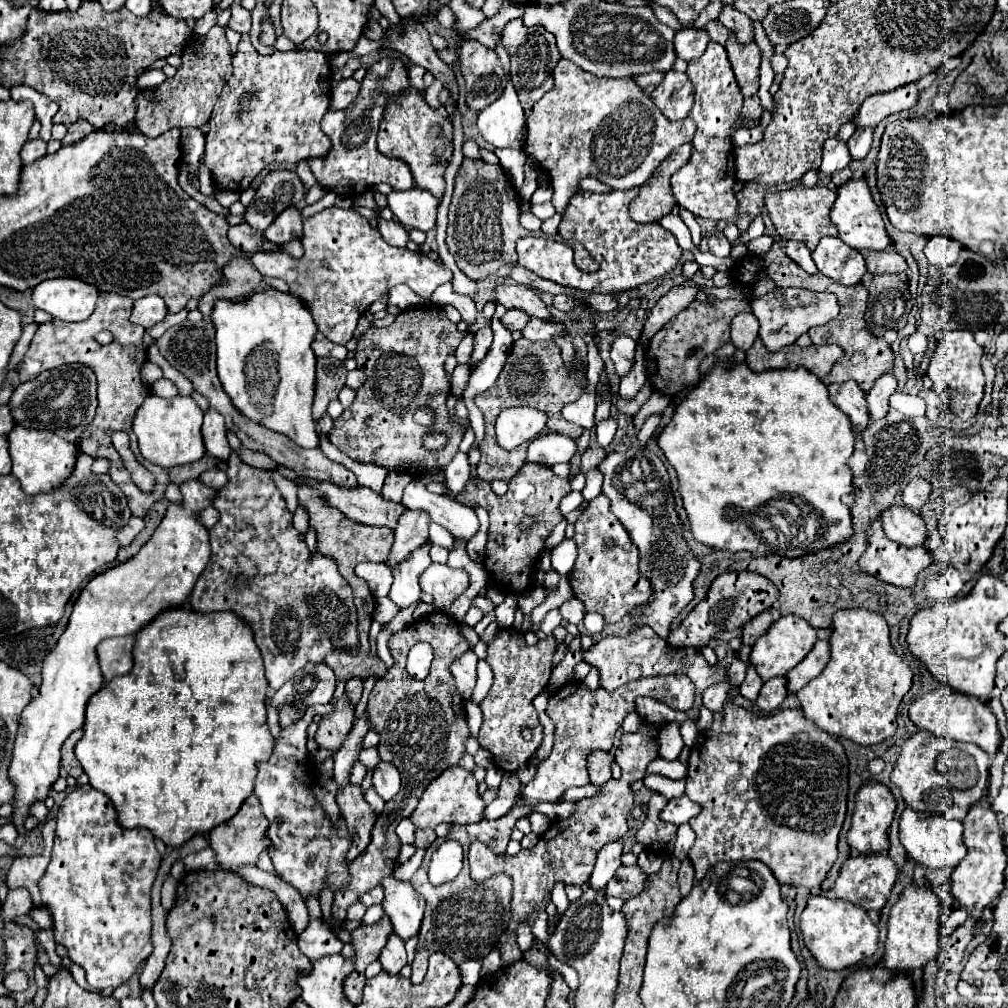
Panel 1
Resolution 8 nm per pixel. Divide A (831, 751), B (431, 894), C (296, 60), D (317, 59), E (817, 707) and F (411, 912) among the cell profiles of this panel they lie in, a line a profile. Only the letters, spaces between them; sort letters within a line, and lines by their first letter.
A
B
C D
E
F

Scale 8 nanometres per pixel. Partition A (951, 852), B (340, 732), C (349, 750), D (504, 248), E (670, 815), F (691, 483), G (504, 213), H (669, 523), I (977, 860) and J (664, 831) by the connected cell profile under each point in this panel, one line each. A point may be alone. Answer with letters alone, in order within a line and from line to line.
A
B
C
D G
E
F
H
I
J

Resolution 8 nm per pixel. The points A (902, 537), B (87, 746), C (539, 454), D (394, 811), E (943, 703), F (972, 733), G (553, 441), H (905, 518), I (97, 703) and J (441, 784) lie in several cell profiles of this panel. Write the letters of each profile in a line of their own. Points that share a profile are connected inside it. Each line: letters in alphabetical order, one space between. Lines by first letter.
A H
B I
C G
D
E F
J

